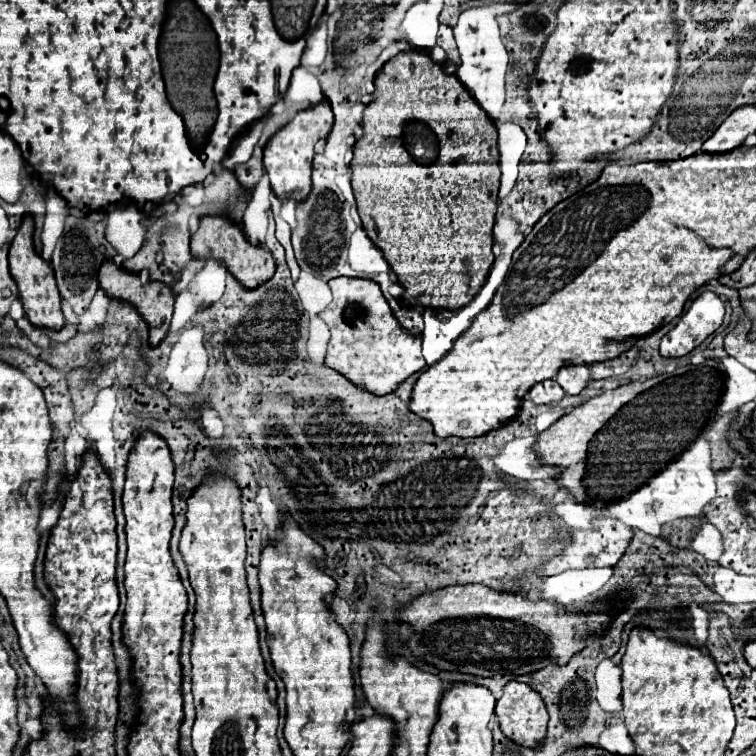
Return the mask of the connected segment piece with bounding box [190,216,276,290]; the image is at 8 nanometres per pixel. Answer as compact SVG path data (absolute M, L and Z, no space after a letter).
M206 216L200 220L200 226L198 230L192 234L192 250L190 250L196 258L212 258L214 260L220 260L226 270L246 288L246 290L254 290L258 288L260 284L268 282L274 272L276 272L276 262L272 260L272 254L268 250L264 250L262 246L252 246L246 242L246 236L244 232L240 230L240 226L232 224L230 220L226 218L220 218L220 216Z

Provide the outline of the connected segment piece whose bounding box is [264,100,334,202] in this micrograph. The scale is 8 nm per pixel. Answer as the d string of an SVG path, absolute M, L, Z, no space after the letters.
M324 100L324 102L320 102L318 106L314 106L310 110L298 112L290 124L286 124L280 132L276 132L272 136L272 140L264 148L264 170L270 178L272 192L280 200L292 198L296 202L302 202L302 200L308 198L308 194L312 190L310 172L312 172L314 146L316 146L318 140L328 138L328 134L332 130L332 124L334 124L334 116L332 116L330 104Z

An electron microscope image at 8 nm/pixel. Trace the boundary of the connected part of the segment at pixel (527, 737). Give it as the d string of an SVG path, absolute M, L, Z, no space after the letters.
M508 682L504 686L502 698L496 702L496 716L500 722L500 730L504 736L524 748L538 748L540 742L546 738L546 724L548 724L548 712L538 692L534 692L528 684L522 682Z

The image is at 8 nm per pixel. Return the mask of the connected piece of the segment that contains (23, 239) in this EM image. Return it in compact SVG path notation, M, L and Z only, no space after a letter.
M30 216L24 218L24 224L18 228L18 234L14 238L14 242L10 244L10 274L18 284L18 292L20 292L20 300L24 304L24 312L26 318L30 320L32 326L36 328L48 328L48 330L60 330L64 326L64 316L60 310L60 294L56 290L56 280L52 274L52 268L48 262L44 262L44 258L40 258L34 252L32 246L32 232L34 232L34 222Z

